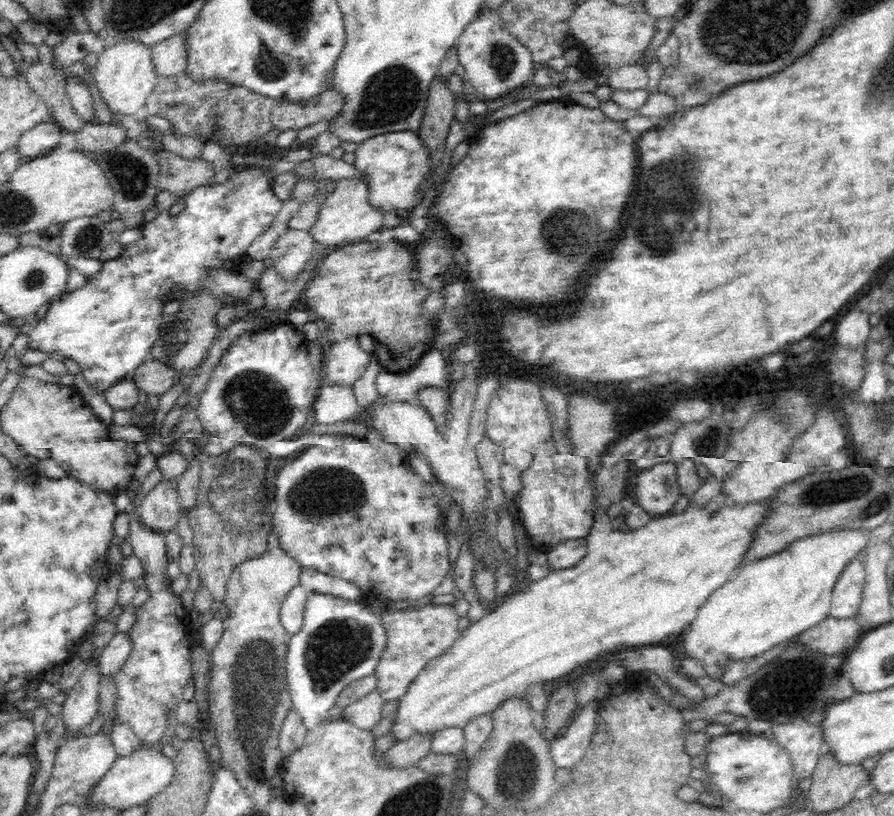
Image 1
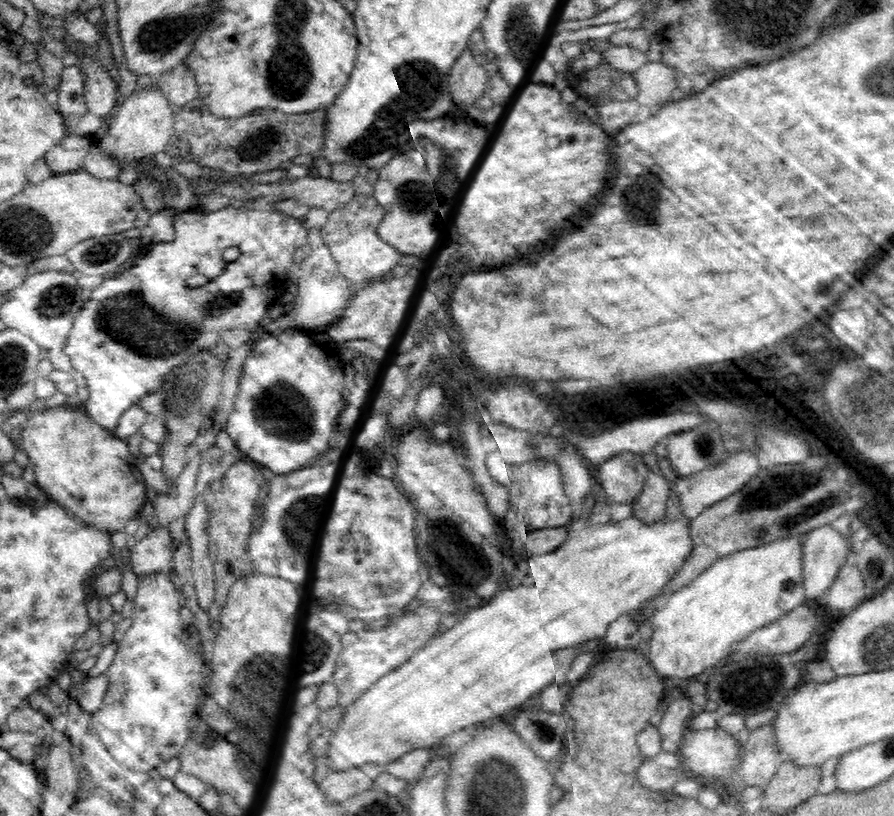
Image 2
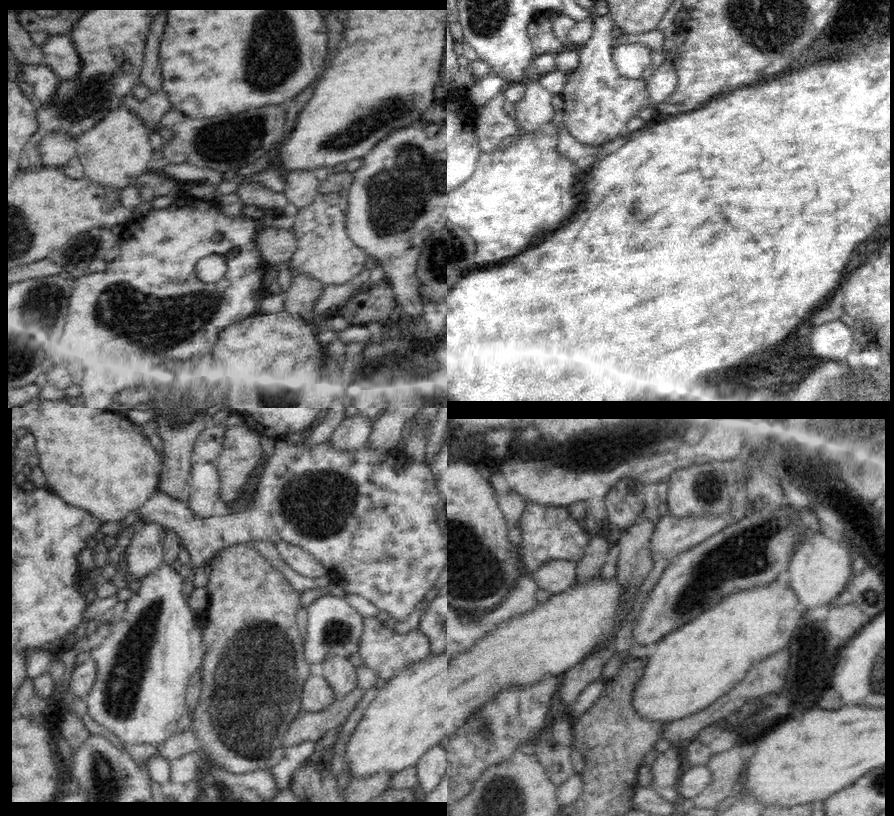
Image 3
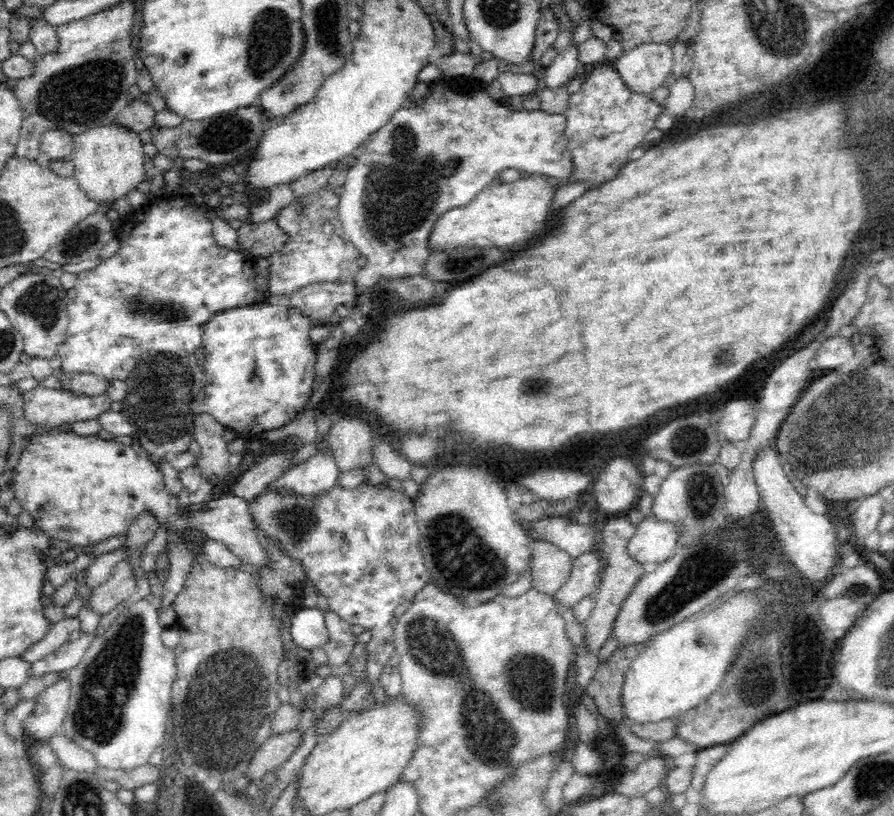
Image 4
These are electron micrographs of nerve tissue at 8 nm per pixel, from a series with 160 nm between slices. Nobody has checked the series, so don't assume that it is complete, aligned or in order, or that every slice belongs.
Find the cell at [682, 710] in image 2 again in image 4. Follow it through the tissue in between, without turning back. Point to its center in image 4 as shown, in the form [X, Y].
[650, 774]

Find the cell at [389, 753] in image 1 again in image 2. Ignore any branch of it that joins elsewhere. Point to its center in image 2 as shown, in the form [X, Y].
[337, 787]

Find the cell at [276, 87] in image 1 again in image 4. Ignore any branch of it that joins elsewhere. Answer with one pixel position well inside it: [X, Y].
[213, 42]

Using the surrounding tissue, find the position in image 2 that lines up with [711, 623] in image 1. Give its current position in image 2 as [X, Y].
[688, 608]

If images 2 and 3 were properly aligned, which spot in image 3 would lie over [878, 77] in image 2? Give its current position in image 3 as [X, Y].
[877, 84]

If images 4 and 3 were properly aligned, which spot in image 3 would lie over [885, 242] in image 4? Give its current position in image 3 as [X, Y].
[872, 233]

